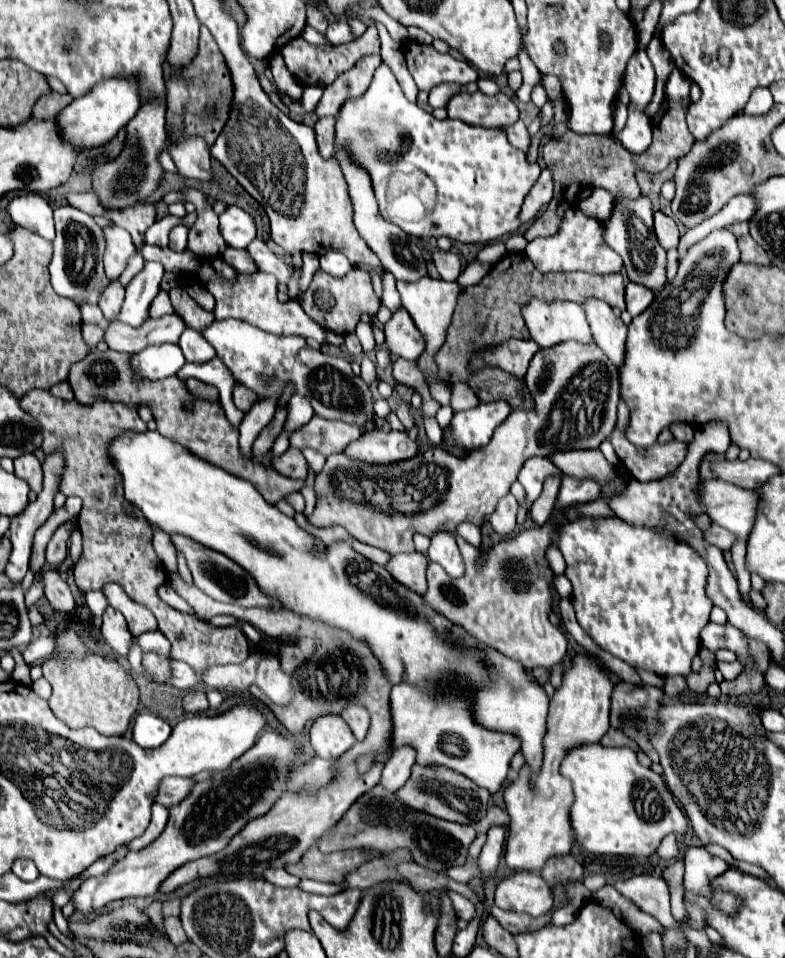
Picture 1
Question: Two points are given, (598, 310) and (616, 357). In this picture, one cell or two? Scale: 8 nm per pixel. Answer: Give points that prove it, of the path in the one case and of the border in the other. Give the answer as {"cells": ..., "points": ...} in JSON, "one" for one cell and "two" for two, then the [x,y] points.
{"cells":"one","points":[[606,333]]}

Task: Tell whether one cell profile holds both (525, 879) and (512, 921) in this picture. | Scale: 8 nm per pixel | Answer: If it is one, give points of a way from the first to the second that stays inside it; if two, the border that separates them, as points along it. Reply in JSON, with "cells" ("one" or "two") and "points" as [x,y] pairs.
{"cells":"two","points":[[495,904],[496,906],[498,906],[498,908],[501,908],[502,910],[531,914],[535,917],[551,913]]}

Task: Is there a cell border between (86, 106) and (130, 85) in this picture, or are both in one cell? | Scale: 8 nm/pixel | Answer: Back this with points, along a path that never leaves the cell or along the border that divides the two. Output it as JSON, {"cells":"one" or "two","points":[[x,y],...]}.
{"cells":"one","points":[[94,112]]}

